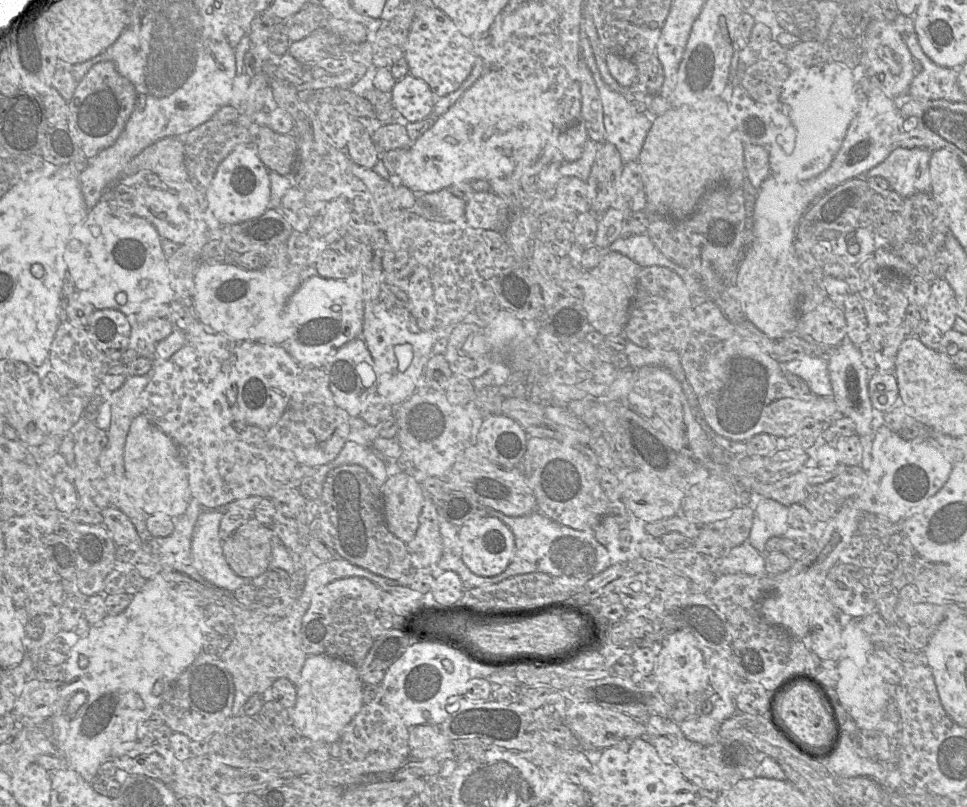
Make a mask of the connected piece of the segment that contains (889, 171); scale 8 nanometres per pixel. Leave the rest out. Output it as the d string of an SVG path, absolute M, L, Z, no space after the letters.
M897 148L863 176L883 177L903 199L920 192L931 193L931 152L923 148Z

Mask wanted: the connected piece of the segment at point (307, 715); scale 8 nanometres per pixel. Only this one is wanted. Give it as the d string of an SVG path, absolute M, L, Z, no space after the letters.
M329 655L307 656L296 687L296 701L290 709L290 723L312 742L338 742L342 731L363 705L362 687L356 665Z

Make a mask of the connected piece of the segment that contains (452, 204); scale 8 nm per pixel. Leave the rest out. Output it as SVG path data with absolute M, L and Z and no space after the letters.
M442 189L434 193L417 194L415 205L408 211L431 221L466 221L466 205L466 200L448 189Z

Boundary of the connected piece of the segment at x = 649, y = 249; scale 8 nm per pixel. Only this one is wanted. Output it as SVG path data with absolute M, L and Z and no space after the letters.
M632 234L627 238L619 237L609 247L614 252L626 255L640 267L659 265L676 272L676 264L655 246L647 234Z

